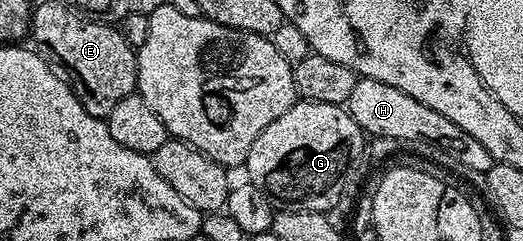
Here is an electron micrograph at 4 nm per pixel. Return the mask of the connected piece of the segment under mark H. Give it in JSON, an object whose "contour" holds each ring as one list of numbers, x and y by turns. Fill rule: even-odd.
{"contour":[[360,77,356,81,356,89,352,89,352,97,348,97,344,106,356,121,356,125,360,125,360,129,367,136,392,137,399,145,435,143,436,146,443,147,448,154,455,155,468,170,478,173,492,169,492,165,496,162,492,153,488,153,488,149,484,149,484,145,480,145,476,137,464,133,460,125,448,121,448,117,443,117,441,113,436,113,436,109,428,109,428,105,416,101,416,97,400,93,396,85,384,85,384,81]]}

